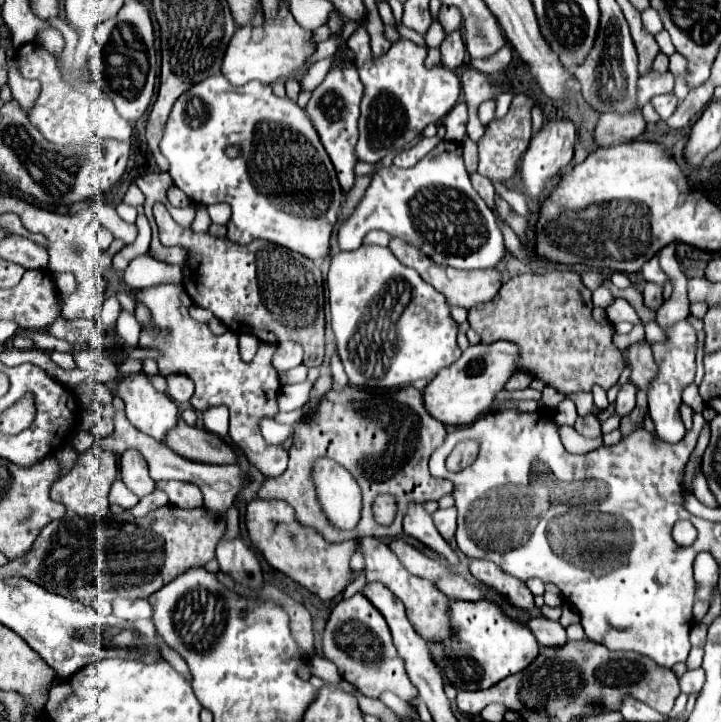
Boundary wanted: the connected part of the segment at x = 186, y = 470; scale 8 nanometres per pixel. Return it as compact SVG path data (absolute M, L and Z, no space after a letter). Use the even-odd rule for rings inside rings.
M117 411L115 415L115 431L111 435L107 435L105 439L97 441L97 445L101 447L101 451L113 451L113 449L135 448L140 451L150 465L150 477L154 481L183 481L183 483L193 483L201 489L203 497L205 497L205 505L209 507L209 511L219 511L225 513L225 507L231 507L231 503L235 501L237 493L243 489L245 481L247 481L247 473L237 467L237 465L207 465L207 463L195 463L189 459L183 459L181 455L177 455L175 451L171 451L167 445L159 445L159 442L143 433L139 433L125 417L125 411Z

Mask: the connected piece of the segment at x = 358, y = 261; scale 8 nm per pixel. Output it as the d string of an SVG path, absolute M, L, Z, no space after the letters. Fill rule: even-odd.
M361 245L355 251L333 255L327 287L337 351L351 385L371 389L405 387L417 379L433 379L439 369L461 357L457 345L457 323L449 315L445 297L425 283L415 269L403 265L389 247Z

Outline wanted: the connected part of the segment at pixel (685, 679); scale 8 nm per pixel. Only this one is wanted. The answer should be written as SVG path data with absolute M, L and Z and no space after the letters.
M699 667L699 669L693 669L693 671L687 671L681 679L679 679L679 685L681 685L681 693L685 695L691 695L691 693L699 693L701 687L705 685L705 671Z

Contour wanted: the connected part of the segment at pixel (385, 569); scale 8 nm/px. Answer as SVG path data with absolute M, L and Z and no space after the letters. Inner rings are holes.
M361 537L359 539L359 551L365 553L365 573L367 573L367 581L381 581L383 585L387 585L405 605L407 609L407 617L411 621L411 625L415 627L415 631L427 641L433 643L435 639L447 639L447 631L449 629L449 617L447 617L447 597L435 587L431 585L427 579L415 577L411 575L397 559L397 555L379 539L375 537Z

